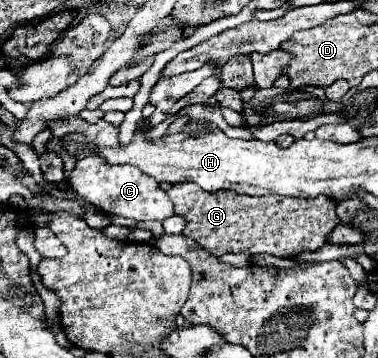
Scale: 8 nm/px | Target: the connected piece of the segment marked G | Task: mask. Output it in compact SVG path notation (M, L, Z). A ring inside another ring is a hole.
M189 181L173 185L167 195L175 205L175 215L181 215L187 221L183 235L191 237L217 257L225 253L267 253L275 257L297 257L303 251L317 251L319 247L323 247L329 239L331 229L339 225L339 217L335 213L337 205L329 197L253 197L233 193L233 189L205 193L199 185L193 185Z

